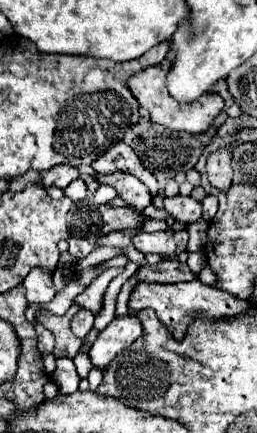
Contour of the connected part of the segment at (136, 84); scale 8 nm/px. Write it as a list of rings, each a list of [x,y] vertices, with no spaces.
[[[156,65],[156,67],[150,67],[150,69],[144,69],[136,75],[132,75],[132,79],[128,79],[128,89],[132,91],[132,95],[136,97],[138,105],[142,109],[146,109],[150,113],[150,119],[154,123],[160,123],[168,129],[174,129],[174,131],[186,131],[186,133],[202,133],[204,129],[208,129],[208,125],[212,123],[212,119],[222,111],[224,107],[224,101],[220,95],[214,95],[214,93],[208,93],[208,95],[202,95],[196,103],[178,103],[176,99],[172,99],[168,95],[168,89],[166,89],[166,79],[168,75],[168,69]]]

